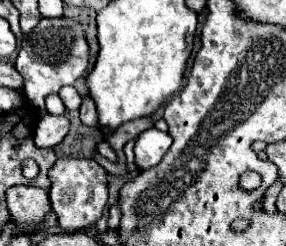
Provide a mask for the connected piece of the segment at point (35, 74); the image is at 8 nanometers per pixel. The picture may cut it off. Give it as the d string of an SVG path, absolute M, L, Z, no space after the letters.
M66 16L42 18L30 34L24 34L22 48L16 58L16 70L24 78L24 94L28 102L40 114L44 114L44 98L52 92L58 92L62 86L74 84L78 78L82 78L86 74L88 60L90 48L86 42L86 32L80 22Z

